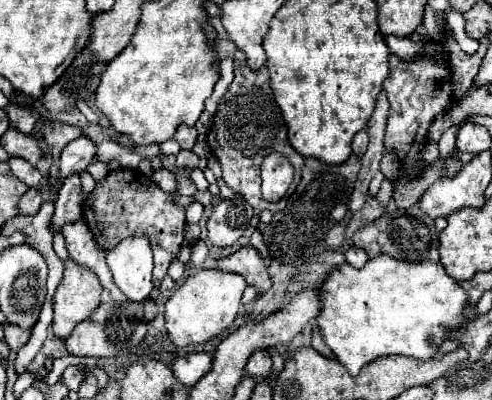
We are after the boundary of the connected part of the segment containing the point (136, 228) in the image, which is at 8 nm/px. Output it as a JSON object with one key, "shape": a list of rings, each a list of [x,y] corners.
{"shape":[[[117,169],[109,173],[87,195],[83,203],[83,219],[89,225],[101,249],[113,249],[121,239],[127,239],[127,237],[137,237],[137,235],[147,237],[153,249],[153,259],[155,259],[153,285],[159,287],[159,283],[167,275],[169,263],[179,255],[179,249],[183,243],[185,207],[175,201],[175,197],[179,197],[177,191],[165,193],[159,187],[145,187],[147,181],[153,183],[151,179],[145,179],[145,175],[139,175],[139,173],[129,177],[129,169]]]}

